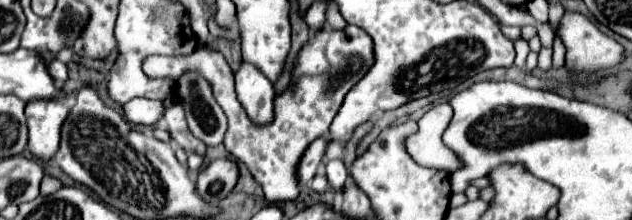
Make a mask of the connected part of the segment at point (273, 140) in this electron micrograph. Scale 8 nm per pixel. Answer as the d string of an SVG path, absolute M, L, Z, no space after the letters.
M347 25L343 31L333 31L325 27L315 33L309 43L301 49L299 59L293 69L293 85L281 95L275 97L275 119L267 127L257 127L249 121L247 113L235 97L233 73L221 53L211 49L197 49L191 55L179 57L147 57L143 71L149 77L173 77L177 79L187 69L197 69L211 85L213 95L229 119L229 129L225 133L225 147L231 155L247 165L255 181L261 183L267 203L293 201L299 195L299 185L295 177L295 167L311 141L327 135L333 117L337 115L349 89L363 79L363 75L373 67L373 39L367 31L357 25Z

